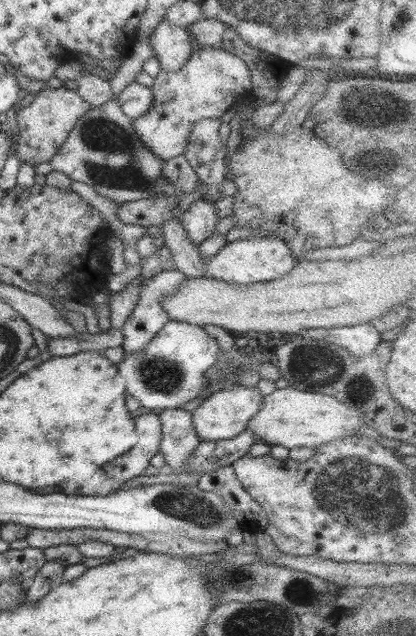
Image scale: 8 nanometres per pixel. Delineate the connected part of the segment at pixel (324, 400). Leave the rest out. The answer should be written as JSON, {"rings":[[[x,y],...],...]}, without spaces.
{"rings":[[[288,386],[285,389],[277,388],[274,393],[263,397],[263,408],[251,418],[246,430],[270,446],[283,445],[289,450],[294,447],[315,450],[333,440],[354,436],[365,425],[365,415],[361,412],[333,397]]]}

